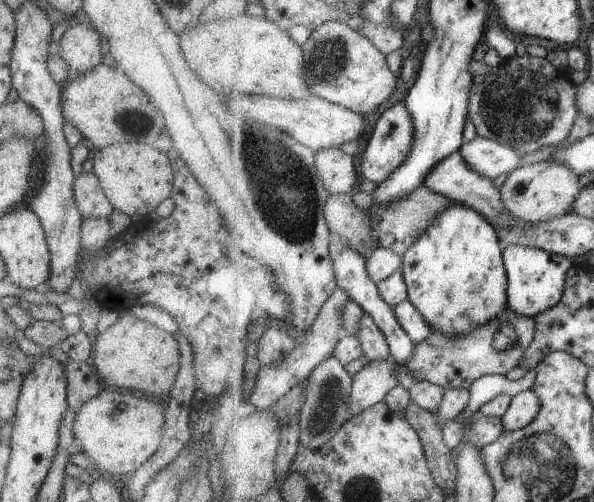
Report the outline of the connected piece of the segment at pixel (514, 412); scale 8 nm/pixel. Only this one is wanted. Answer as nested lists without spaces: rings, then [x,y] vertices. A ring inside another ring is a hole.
[[[534,389],[518,394],[501,418],[506,432],[517,431],[528,426],[540,412],[541,400]]]

